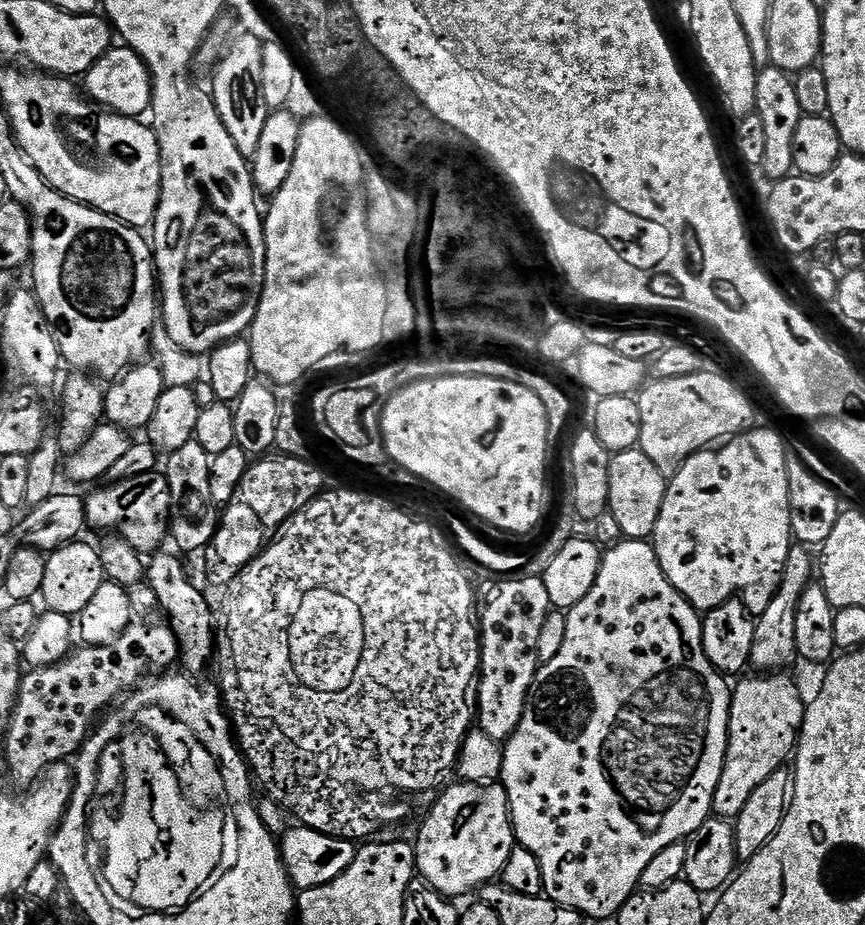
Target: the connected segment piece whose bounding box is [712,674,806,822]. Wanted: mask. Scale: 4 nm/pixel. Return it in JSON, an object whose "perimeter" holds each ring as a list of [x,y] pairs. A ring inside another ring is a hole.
{"perimeter":[[[788,674],[752,675],[756,676],[749,680],[741,679],[741,684],[732,688],[726,762],[722,778],[718,778],[718,790],[714,790],[712,799],[713,813],[729,822],[742,814],[750,794],[754,794],[754,790],[758,790],[758,786],[762,786],[770,774],[789,763],[804,721],[806,696],[800,693],[799,686]]]}

